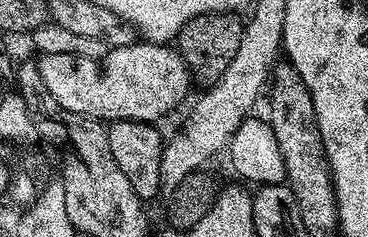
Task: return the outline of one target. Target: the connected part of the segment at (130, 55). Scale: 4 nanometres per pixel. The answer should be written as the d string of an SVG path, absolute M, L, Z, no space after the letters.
M134 42L109 48L100 60L75 54L49 53L41 54L38 59L36 70L56 107L102 122L161 122L157 120L163 119L184 102L191 85L189 67L183 62L181 53L169 44Z

